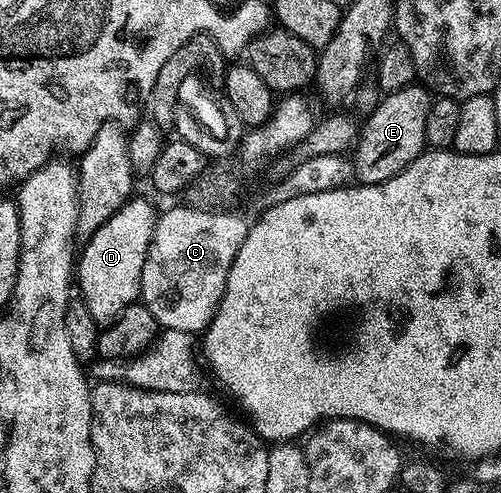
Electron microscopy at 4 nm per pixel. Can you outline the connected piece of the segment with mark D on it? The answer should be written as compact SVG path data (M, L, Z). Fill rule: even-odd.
M130 198L118 211L108 219L89 239L84 240L82 251L75 263L75 287L79 292L79 298L89 310L90 319L94 319L98 325L108 325L117 316L123 313L131 304L138 302L141 287L140 279L143 277L144 257L147 255L148 246L151 245L153 227L158 216L153 213L153 207L145 199Z

